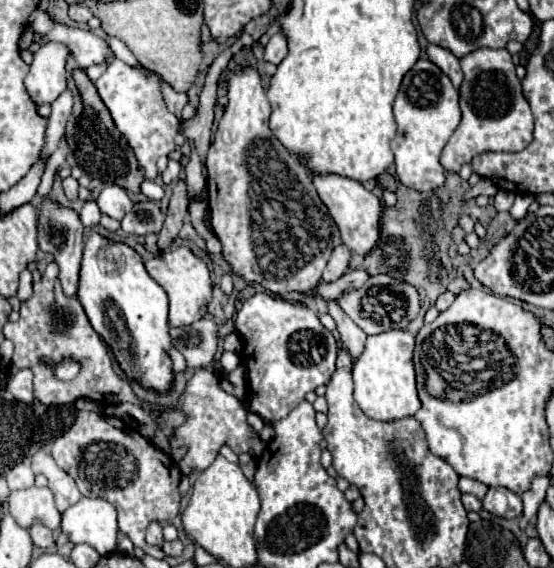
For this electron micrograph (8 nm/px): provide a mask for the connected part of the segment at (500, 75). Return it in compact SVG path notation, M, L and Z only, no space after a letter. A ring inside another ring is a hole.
M482 47L464 55L460 63L464 71L464 83L460 85L462 121L440 157L446 171L460 171L464 163L470 163L482 151L522 151L532 141L534 129L530 105L522 95L520 79L506 49Z

